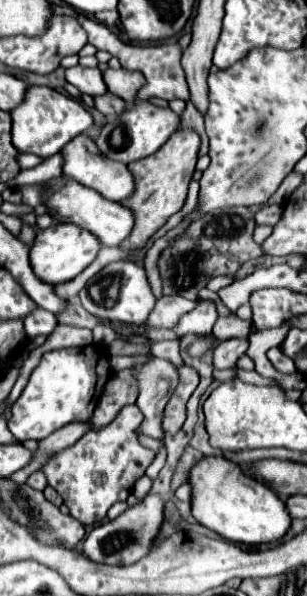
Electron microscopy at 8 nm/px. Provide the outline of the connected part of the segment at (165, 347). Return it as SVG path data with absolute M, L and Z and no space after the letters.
M157 341L157 343L153 343L151 353L159 359L167 359L175 367L183 365L183 357L181 357L181 351L179 351L179 341Z

